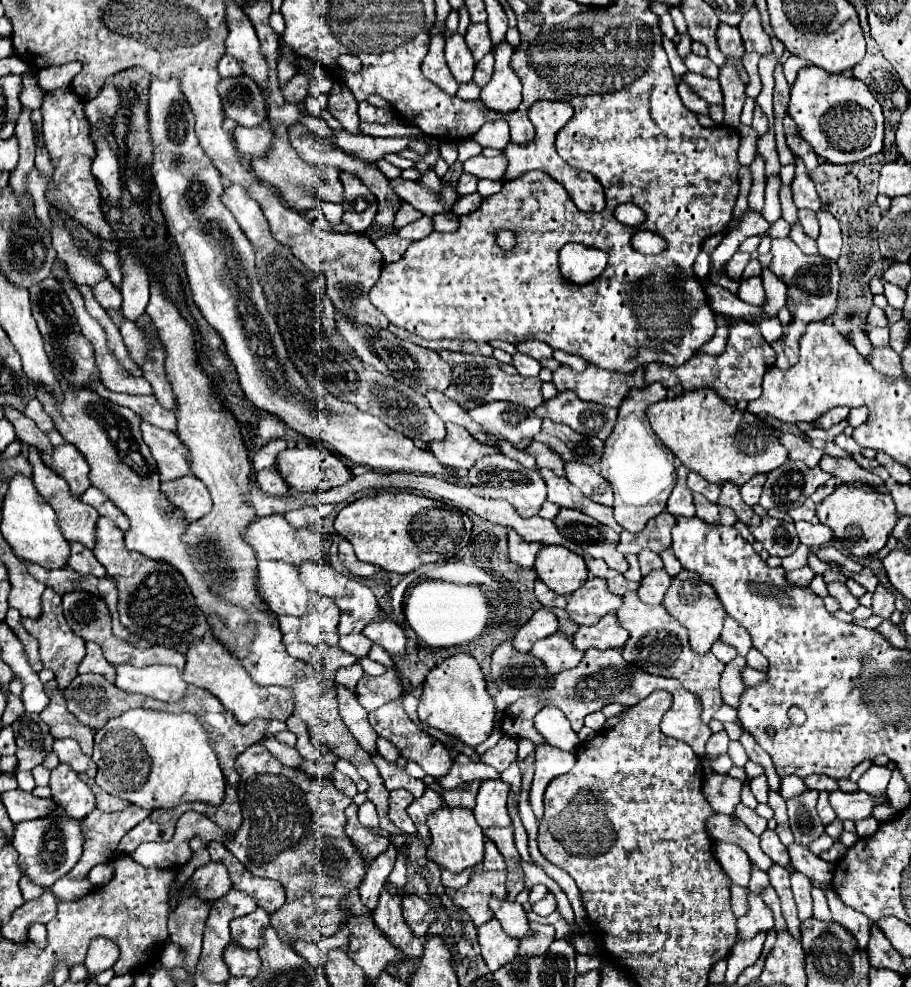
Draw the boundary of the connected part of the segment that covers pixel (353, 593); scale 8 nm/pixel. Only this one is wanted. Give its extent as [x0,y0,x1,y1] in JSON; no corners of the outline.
[298,561,382,635]

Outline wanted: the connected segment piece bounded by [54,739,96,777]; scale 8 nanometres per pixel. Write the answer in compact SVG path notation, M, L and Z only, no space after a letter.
M58 739L58 741L54 741L54 753L58 755L60 763L70 765L76 773L86 773L88 777L96 775L94 761L80 751L80 745L74 739Z

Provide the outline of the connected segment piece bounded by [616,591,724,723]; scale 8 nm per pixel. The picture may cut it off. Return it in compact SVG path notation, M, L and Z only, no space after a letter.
M630 591L622 597L622 607L616 611L616 617L620 625L630 633L622 649L624 661L652 675L674 677L688 691L698 693L702 699L702 721L708 723L714 711L722 705L718 681L720 681L720 673L724 671L724 663L716 659L712 653L696 657L688 645L688 631L680 623L672 621L672 617L668 617L668 611L664 609L664 605L646 605L640 601L636 591Z

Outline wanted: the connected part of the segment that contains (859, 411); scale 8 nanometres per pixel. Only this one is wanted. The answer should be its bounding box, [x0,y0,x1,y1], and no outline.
[848,407,869,428]

